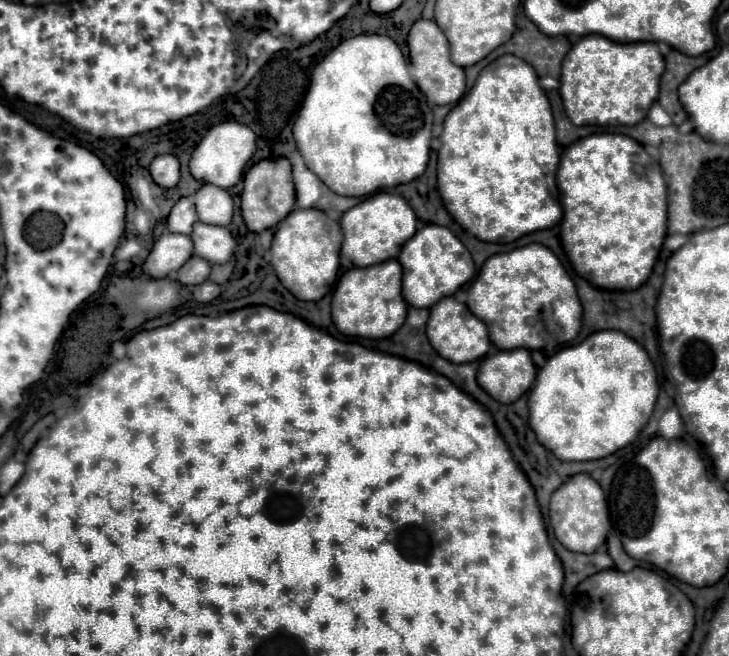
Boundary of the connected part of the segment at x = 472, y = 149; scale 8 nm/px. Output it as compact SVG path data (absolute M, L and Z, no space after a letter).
M505 54L505 56L499 56L497 60L493 60L487 68L483 68L479 78L477 78L477 88L473 84L469 94L465 98L461 98L461 102L447 114L445 128L443 128L443 134L439 136L439 142L441 142L441 148L437 152L439 154L439 162L437 162L437 180L439 180L437 188L439 188L439 194L441 194L449 214L467 232L471 232L479 240L507 244L507 242L513 242L519 236L525 236L529 232L551 228L553 224L557 224L563 218L563 208L559 204L559 190L557 190L557 184L555 184L555 172L557 172L557 164L559 164L559 146L557 146L557 140L555 140L555 122L553 122L553 114L551 114L551 104L549 104L543 88L539 86L539 78L537 78L535 70L525 60L521 60L521 58L513 56L513 54Z

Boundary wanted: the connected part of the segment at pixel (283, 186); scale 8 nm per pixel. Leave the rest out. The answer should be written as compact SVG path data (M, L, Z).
M267 158L253 164L245 174L241 212L249 230L261 232L279 224L295 206L295 184L291 184L291 164L287 158Z

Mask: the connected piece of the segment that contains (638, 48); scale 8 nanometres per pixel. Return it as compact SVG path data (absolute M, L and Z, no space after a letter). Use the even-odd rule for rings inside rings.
M583 36L563 58L561 72L561 98L569 120L575 126L635 126L647 118L651 104L659 96L659 80L665 72L665 60L659 54L655 42L635 42L635 44L617 44L605 36Z

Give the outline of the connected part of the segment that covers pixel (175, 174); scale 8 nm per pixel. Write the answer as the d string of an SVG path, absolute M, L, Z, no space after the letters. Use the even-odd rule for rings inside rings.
M161 154L151 162L149 172L159 186L173 188L179 182L179 160L173 154Z

